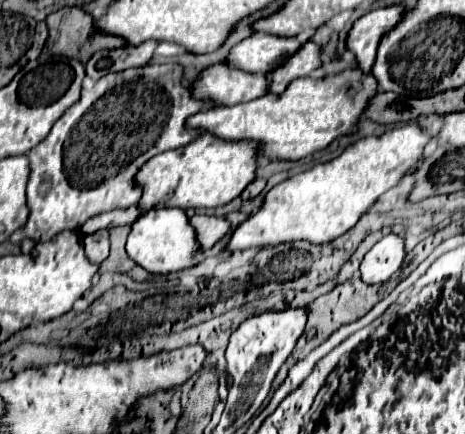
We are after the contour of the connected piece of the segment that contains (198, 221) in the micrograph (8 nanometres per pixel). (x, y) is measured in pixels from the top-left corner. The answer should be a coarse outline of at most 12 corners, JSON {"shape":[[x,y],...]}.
{"shape":[[193,215],[199,251],[211,249],[231,231],[223,217]]}

